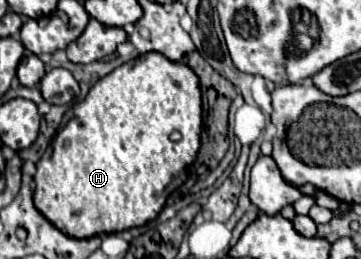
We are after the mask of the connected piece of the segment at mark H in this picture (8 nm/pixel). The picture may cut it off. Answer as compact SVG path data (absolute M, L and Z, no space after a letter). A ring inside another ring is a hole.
M155 51L127 61L99 79L89 89L87 97L65 115L61 129L37 163L37 173L33 177L35 207L61 233L75 239L89 239L99 233L119 233L145 225L159 215L169 193L187 179L187 171L199 151L201 125L201 89L187 65L173 63ZM173 131L181 133L181 141L169 141Z

